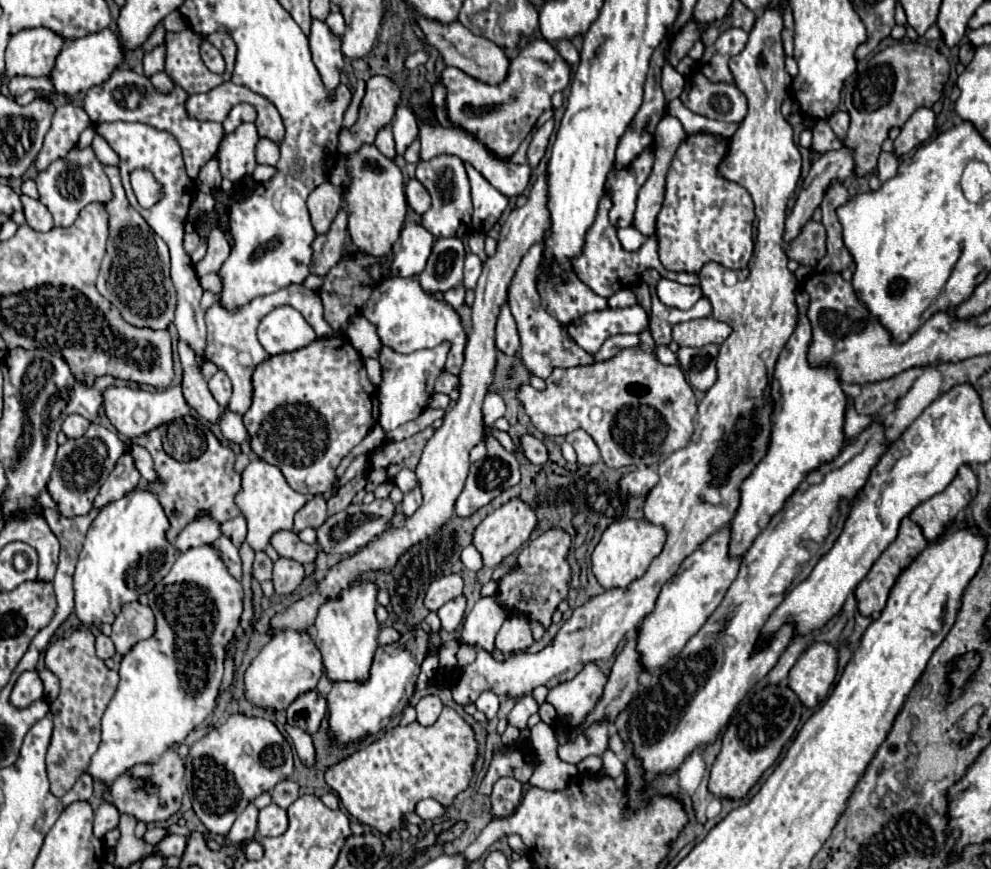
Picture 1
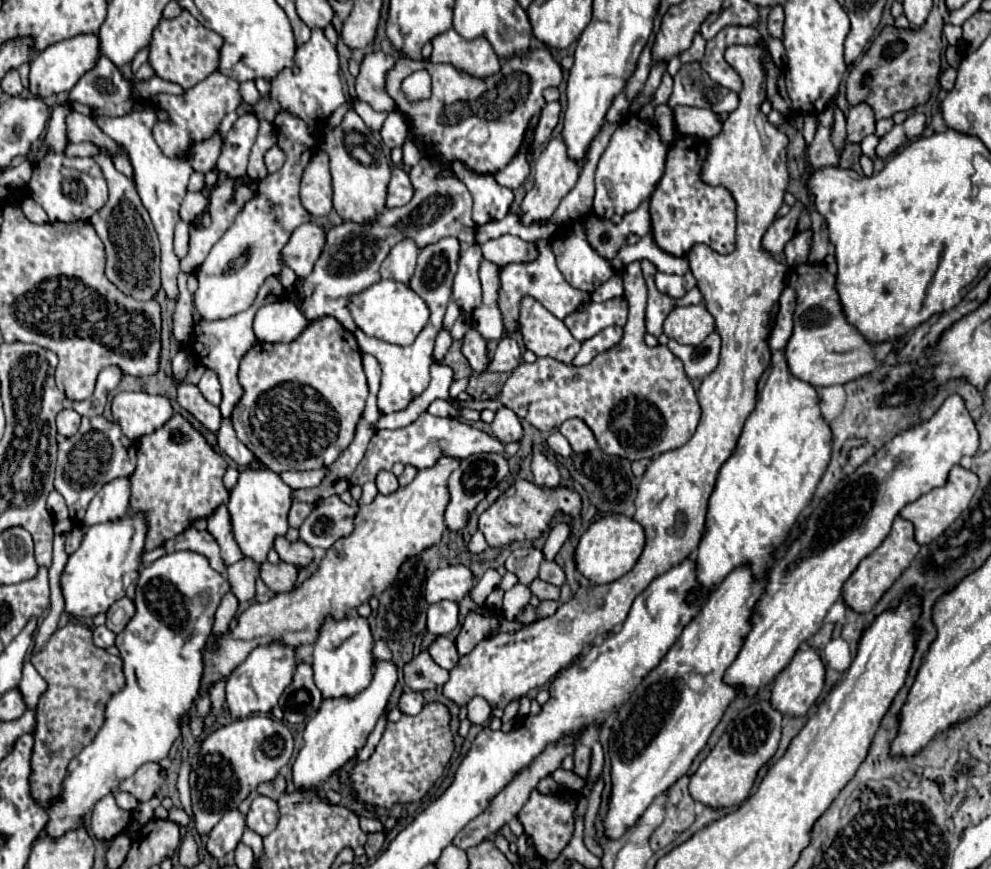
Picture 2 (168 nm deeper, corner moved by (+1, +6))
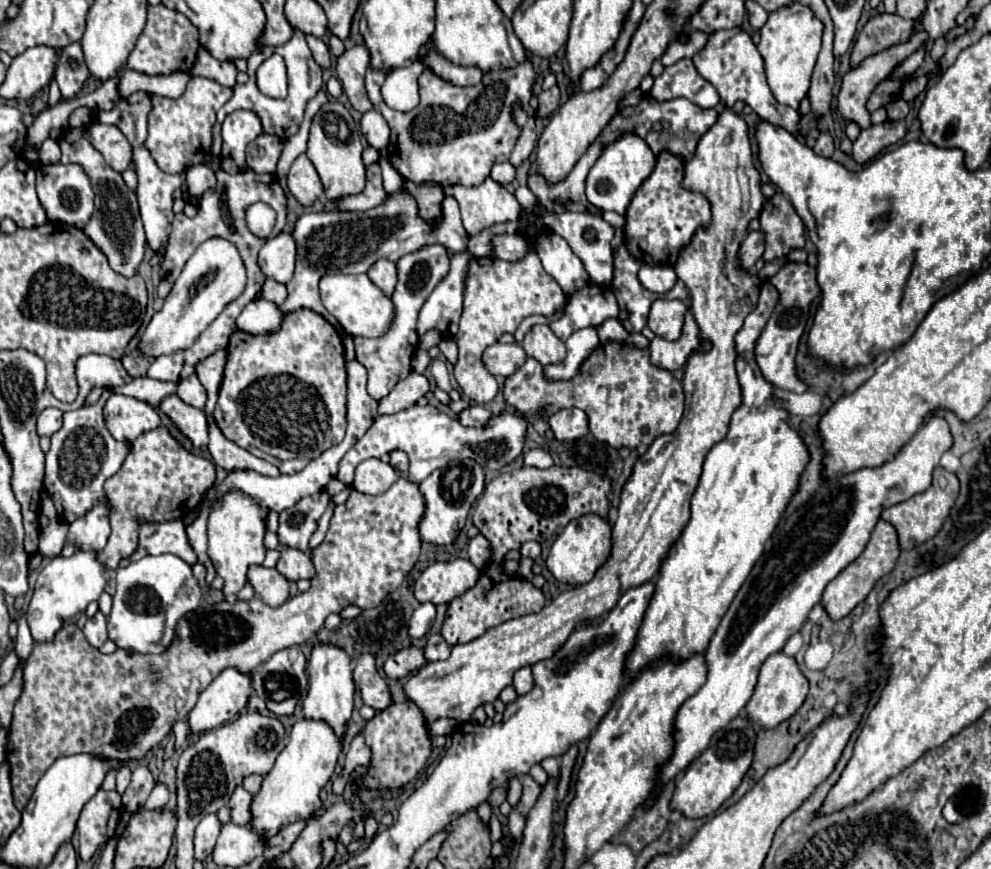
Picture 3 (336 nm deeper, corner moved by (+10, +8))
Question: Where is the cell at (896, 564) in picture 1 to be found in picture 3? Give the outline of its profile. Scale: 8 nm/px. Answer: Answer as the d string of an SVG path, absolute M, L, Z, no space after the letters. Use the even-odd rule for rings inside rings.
M880 519L880 521L876 523L876 527L872 529L870 541L868 541L868 545L864 547L864 551L862 551L846 569L842 569L836 579L832 579L832 581L826 585L820 603L822 603L822 607L826 609L828 617L830 617L832 621L838 621L838 619L846 617L858 603L862 603L862 601L866 599L866 595L870 593L870 589L874 587L874 583L876 583L880 577L884 577L884 575L888 575L888 573L892 571L892 567L894 567L898 555L900 555L900 547L898 547L896 529L894 529L890 523L886 523L886 521Z

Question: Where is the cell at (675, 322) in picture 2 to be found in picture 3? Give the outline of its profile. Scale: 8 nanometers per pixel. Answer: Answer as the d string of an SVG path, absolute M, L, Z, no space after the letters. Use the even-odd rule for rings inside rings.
M656 299L650 307L648 315L648 327L654 335L664 337L664 339L678 339L682 333L682 323L684 323L684 313L686 305L678 299L668 301L668 299Z

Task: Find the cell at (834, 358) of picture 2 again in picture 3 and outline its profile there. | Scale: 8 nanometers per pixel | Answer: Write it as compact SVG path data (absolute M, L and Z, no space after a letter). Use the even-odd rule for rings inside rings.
M786 263L770 279L770 283L778 289L780 299L778 299L762 335L758 337L758 341L754 345L754 359L756 359L756 365L760 367L764 379L768 383L772 383L776 389L804 393L806 385L802 381L798 381L798 377L796 377L794 357L796 357L798 341L800 341L804 327L806 327L810 303L820 295L820 289L816 283L816 269L810 267L808 263Z

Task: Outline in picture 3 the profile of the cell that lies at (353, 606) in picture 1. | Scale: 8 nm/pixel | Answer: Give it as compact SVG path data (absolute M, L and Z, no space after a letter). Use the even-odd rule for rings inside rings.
M320 643L312 649L308 673L310 673L310 687L308 687L308 695L302 701L304 717L312 719L312 721L330 723L334 735L344 739L346 729L348 729L348 721L352 715L352 707L354 707L354 693L356 693L348 655L338 647L330 647L330 645Z

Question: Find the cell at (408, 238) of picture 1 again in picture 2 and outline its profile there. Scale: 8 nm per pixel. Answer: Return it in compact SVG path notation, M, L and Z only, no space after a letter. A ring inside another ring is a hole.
M409 237L403 239L399 245L395 245L391 249L387 259L383 261L381 277L401 281L401 283L409 283L409 279L415 271L417 255L419 255L419 247L415 245L415 241L411 241Z

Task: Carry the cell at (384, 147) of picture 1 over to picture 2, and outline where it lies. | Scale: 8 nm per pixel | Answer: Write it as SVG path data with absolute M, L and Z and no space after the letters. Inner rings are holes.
M357 101L353 107L355 107L357 115L365 121L369 131L379 131L383 127L383 121L387 119L387 113L377 113L367 103L361 103L361 101Z

